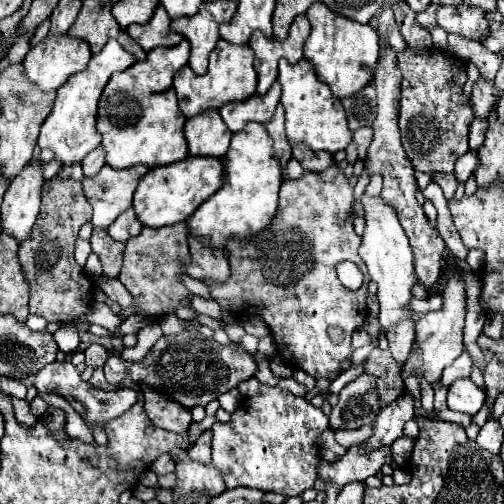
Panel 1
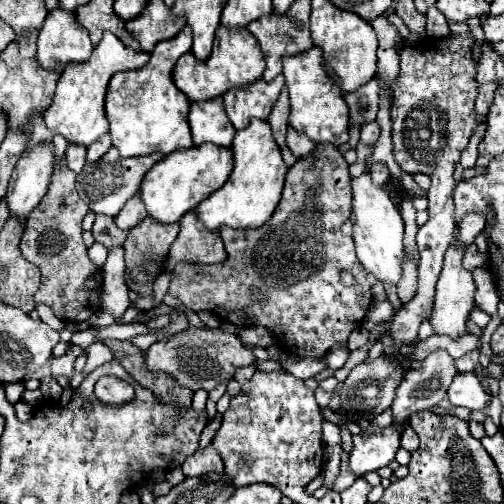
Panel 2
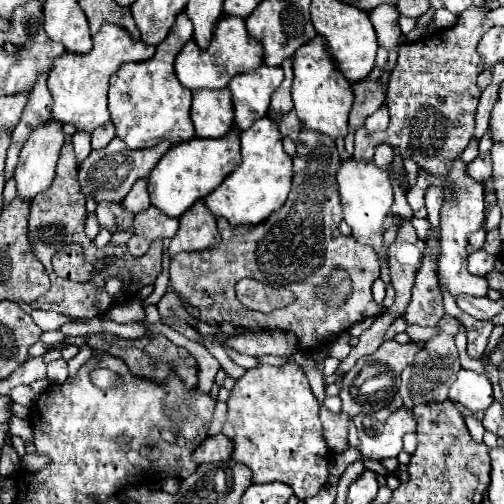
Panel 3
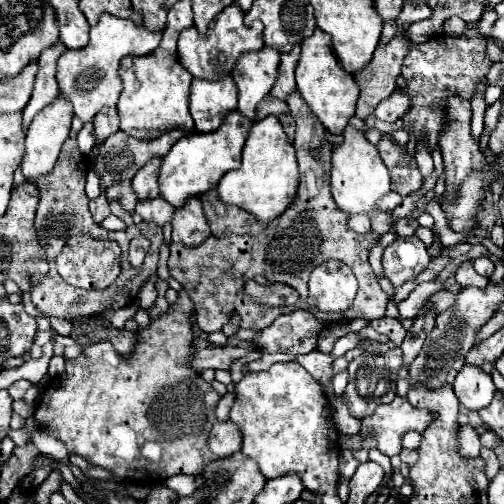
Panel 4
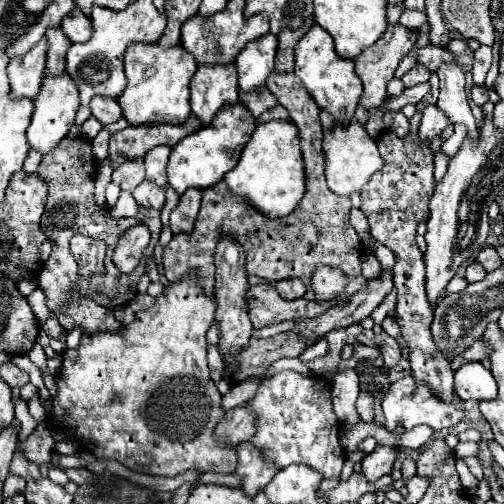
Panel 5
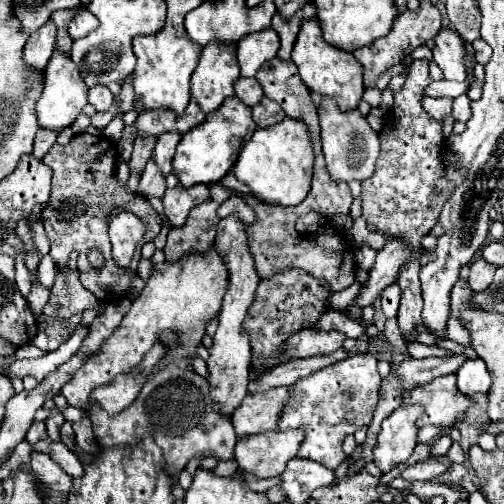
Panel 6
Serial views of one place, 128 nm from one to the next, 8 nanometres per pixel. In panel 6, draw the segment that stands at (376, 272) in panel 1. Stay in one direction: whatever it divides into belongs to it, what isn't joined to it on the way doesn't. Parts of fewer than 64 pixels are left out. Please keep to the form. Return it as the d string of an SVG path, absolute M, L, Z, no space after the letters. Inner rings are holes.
M328 96L322 98L322 102L318 106L318 116L320 116L322 152L326 158L328 172L334 176L334 180L350 182L350 180L364 180L364 178L372 176L374 164L380 154L380 140L378 140L378 134L372 132L366 118L358 110L340 112L336 108L336 102L328 100ZM360 130L366 130L366 132L360 132Z

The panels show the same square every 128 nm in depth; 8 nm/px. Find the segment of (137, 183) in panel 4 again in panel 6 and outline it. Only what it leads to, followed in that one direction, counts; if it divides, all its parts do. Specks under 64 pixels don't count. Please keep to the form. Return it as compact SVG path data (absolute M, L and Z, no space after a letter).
M176 130L174 132L164 132L164 136L158 136L156 148L154 148L154 160L164 174L168 174L172 170L172 156L174 156L174 150L176 150L180 138L182 136Z

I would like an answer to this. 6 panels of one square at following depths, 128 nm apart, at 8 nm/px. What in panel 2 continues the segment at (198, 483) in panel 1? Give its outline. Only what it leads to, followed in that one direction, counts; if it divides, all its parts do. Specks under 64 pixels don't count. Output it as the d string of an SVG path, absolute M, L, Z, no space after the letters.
M210 444L206 448L200 448L188 460L182 464L182 472L186 476L204 476L208 472L224 472L224 462L218 454L218 450Z

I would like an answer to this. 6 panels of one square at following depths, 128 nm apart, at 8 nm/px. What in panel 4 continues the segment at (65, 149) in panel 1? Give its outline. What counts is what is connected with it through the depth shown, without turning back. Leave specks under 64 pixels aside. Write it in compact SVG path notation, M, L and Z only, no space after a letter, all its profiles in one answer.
M100 14L96 26L90 28L90 42L78 50L66 50L58 60L58 84L60 92L68 96L74 106L74 116L82 122L94 120L96 112L106 106L116 106L122 92L122 80L118 74L120 60L128 54L150 54L158 48L162 32L150 32L142 24L134 24L128 18L116 18L112 14Z

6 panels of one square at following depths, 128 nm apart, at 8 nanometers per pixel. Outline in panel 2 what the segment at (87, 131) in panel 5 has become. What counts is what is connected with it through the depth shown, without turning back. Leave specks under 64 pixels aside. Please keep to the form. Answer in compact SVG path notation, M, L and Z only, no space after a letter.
M68 144L66 150L66 160L68 160L68 168L74 172L80 172L84 162L86 162L86 148L78 146L78 144Z

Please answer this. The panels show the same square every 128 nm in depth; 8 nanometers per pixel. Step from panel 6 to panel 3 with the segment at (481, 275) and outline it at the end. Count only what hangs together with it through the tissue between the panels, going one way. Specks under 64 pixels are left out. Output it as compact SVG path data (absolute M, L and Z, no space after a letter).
M456 156L450 162L448 170L448 184L456 192L454 202L442 204L440 210L440 246L442 254L438 260L438 270L440 270L440 280L444 286L448 286L452 296L458 294L470 294L470 296L486 296L488 292L488 280L482 276L474 276L468 272L468 254L466 254L466 236L470 232L476 232L482 228L484 222L484 184L470 178L466 172L466 164L462 162L460 156Z

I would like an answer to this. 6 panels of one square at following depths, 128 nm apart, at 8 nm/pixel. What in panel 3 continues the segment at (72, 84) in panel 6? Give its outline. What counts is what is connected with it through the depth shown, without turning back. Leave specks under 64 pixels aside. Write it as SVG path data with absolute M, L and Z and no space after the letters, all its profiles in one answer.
M48 120L32 130L32 136L28 136L24 148L20 150L14 172L20 198L32 200L38 192L50 188L62 144L64 132L62 122L58 120Z

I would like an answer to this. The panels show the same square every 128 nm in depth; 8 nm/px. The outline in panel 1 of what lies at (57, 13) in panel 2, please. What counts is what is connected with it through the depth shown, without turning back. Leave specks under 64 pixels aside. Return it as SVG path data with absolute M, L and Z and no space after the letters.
M48 34L44 40L40 40L24 58L24 70L26 76L40 86L40 90L56 90L60 88L70 74L80 72L86 68L90 60L90 46L88 42L80 38L72 38L68 34Z

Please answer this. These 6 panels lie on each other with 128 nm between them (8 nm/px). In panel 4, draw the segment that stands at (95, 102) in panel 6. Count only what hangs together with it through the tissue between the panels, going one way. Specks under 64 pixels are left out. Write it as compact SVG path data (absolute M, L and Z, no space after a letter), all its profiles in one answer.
M104 108L94 116L94 128L98 142L104 142L110 134L114 134L120 128L120 118L116 108Z

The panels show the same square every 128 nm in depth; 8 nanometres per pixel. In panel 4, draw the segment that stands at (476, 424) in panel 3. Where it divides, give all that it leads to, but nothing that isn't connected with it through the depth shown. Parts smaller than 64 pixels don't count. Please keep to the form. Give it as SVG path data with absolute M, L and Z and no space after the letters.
M462 426L460 432L458 432L458 452L466 458L474 458L478 456L481 450L480 438L478 434L474 432L472 426Z

